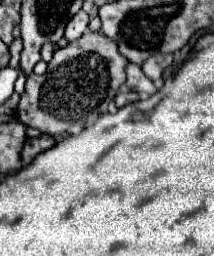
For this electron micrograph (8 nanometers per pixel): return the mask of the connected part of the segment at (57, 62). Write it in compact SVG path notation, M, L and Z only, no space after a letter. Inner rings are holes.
M85 33L67 47L53 53L45 75L31 75L25 83L25 93L17 105L17 119L23 125L35 127L47 135L75 133L91 125L99 115L107 113L107 105L125 83L127 59L119 53L113 39L101 33Z

